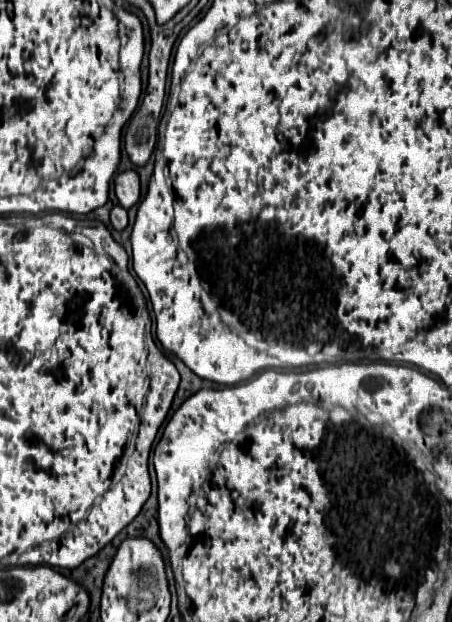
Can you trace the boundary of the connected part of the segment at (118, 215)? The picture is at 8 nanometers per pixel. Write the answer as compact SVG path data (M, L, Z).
M122 206L112 208L110 220L112 220L112 226L114 226L118 232L122 232L122 230L128 226L128 216L126 216L126 210L124 210Z

